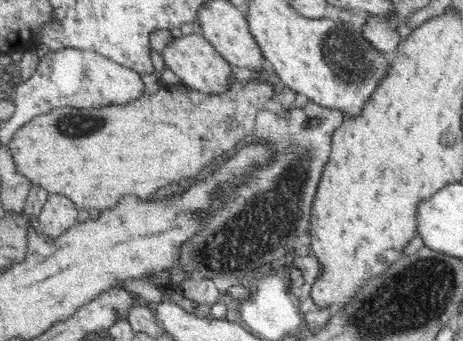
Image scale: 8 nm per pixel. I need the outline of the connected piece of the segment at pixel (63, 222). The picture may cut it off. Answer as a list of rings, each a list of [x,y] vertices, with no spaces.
[[[50,194],[41,214],[37,216],[40,234],[47,239],[56,240],[78,223],[77,210],[70,198]]]

